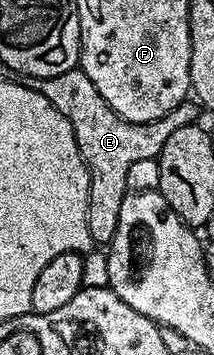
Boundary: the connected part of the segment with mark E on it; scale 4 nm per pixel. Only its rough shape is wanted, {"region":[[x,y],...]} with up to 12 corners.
{"region":[[79,69],[18,81],[70,121],[90,177],[86,229],[108,245],[134,161],[197,122],[185,101],[158,121],[118,117]]}

